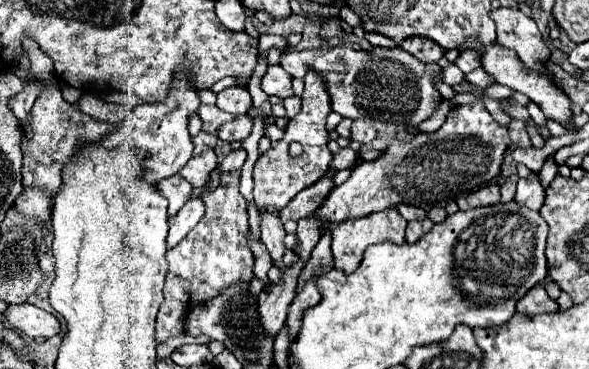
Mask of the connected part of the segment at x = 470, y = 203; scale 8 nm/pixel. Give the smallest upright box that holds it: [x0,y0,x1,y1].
[457,183,499,211]

